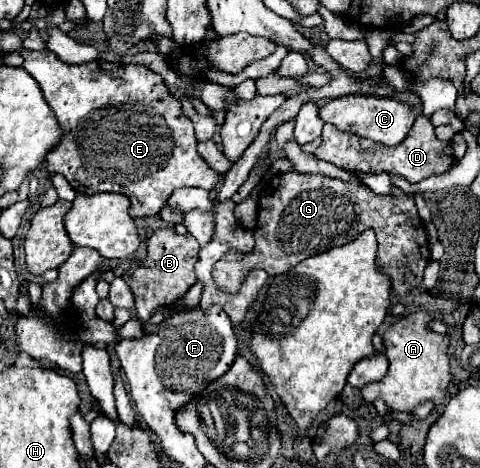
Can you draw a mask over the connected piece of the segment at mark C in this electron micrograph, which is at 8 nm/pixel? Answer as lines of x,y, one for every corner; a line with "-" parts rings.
352,95
352,97
340,97
340,99
332,99
332,101
324,103
320,107
318,115
324,123
331,123
341,131
351,132
388,146
394,146
402,142
408,135
416,117
422,115
422,109
418,105
406,105
396,99

